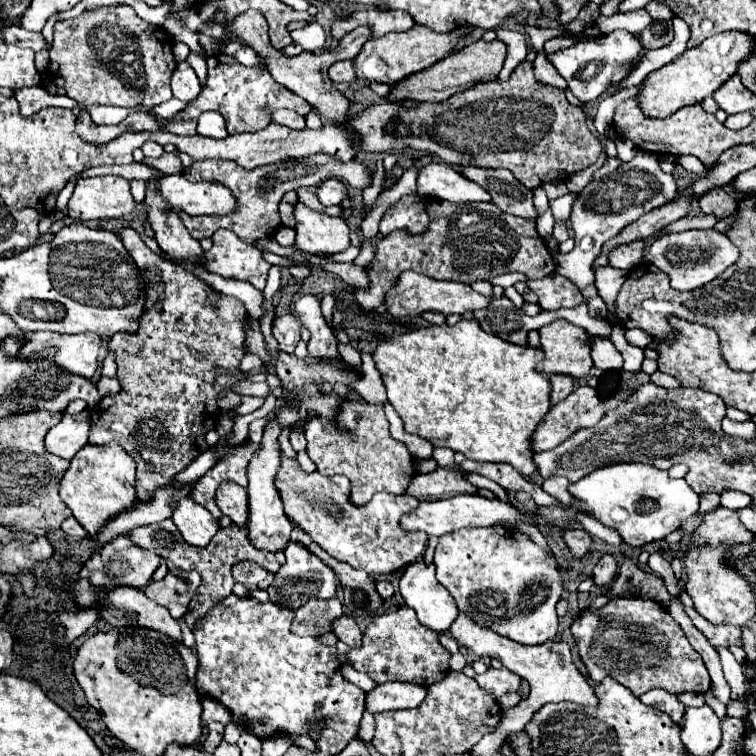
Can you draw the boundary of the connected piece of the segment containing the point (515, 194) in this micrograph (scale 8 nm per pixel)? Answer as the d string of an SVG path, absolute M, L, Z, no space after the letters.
M465 165L465 167L459 167L459 171L463 177L479 183L503 213L537 219L537 213L533 207L533 193L525 185L521 185L507 169L487 169L487 167Z

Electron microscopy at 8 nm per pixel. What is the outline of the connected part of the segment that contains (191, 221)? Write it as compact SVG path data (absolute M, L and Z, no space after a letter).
M311 155L311 157L303 157L303 159L291 159L291 161L283 161L283 163L273 163L267 167L257 167L253 171L245 171L241 169L235 161L223 161L223 159L207 159L207 161L195 161L193 167L189 169L189 173L185 171L187 179L193 181L215 181L225 185L227 189L231 189L237 205L235 211L231 211L229 215L204 215L204 216L191 216L185 212L180 212L179 217L183 221L183 225L187 227L187 231L191 233L191 237L195 239L205 239L211 237L217 229L229 229L233 231L243 243L257 243L259 239L265 237L273 237L277 227L279 227L279 213L277 213L277 205L281 201L281 197L291 191L291 189L311 189L317 187L321 181L337 177L343 181L349 181L349 185L357 187L357 189L365 189L371 183L369 177L369 169L363 167L357 161L349 161L349 163L341 163L335 161L327 155Z

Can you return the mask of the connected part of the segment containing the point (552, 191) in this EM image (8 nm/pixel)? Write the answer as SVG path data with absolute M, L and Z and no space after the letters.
M564 182L546 183L543 185L549 199L555 199L570 193Z

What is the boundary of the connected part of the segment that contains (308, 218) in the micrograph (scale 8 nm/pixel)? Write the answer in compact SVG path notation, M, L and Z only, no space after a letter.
M305 203L295 205L295 245L301 251L315 255L335 255L343 253L349 241L349 227L341 217L329 217L309 209Z

